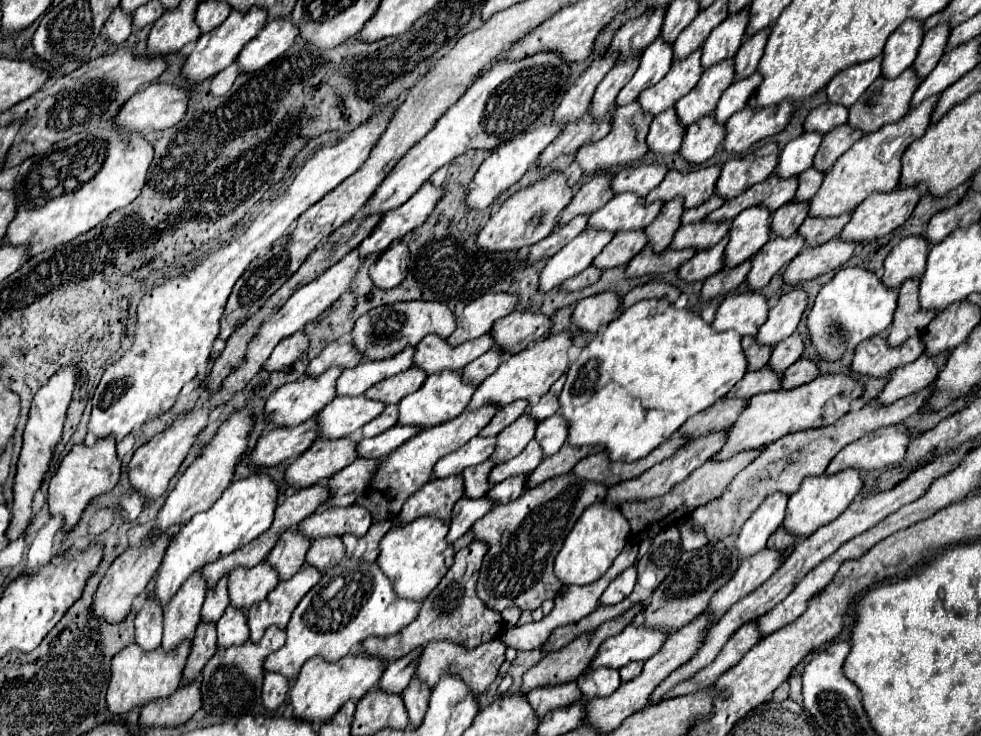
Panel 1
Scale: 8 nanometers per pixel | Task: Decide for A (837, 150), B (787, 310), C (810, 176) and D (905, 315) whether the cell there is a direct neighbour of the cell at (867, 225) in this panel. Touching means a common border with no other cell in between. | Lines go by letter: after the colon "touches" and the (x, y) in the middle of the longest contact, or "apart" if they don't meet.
A: apart
B: apart
C: apart
D: apart

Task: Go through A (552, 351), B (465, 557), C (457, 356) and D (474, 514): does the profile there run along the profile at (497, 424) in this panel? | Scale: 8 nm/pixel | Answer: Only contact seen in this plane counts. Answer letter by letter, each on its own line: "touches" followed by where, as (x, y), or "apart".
A: touches (513, 401)
B: apart
C: apart
D: apart

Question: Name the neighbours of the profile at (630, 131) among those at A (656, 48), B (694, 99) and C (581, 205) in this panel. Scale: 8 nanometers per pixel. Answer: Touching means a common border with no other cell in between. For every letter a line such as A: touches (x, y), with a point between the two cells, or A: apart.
A: touches (626, 104)
B: apart
C: touches (601, 172)

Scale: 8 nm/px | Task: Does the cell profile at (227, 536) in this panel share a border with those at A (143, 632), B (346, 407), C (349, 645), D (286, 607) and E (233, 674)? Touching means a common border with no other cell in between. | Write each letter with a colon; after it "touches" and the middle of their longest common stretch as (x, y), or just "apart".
A: touches (154, 600)
B: apart
C: apart
D: apart
E: apart

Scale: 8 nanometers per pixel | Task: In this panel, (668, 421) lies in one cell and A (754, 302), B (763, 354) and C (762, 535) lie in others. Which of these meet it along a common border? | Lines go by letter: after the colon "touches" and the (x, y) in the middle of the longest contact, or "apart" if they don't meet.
A: touches (725, 330)
B: touches (745, 357)
C: apart

